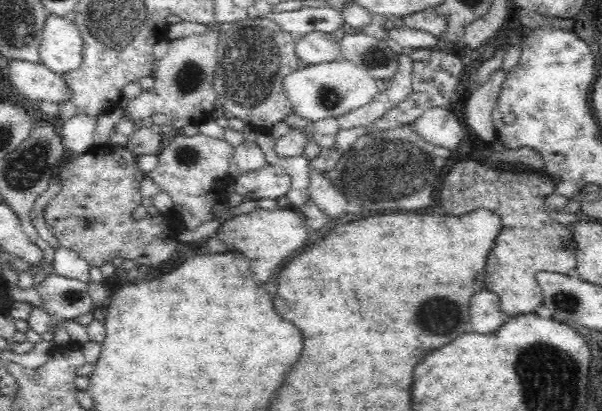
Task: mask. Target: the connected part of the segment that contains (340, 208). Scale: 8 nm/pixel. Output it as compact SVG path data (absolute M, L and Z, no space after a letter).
M310 169L311 180L309 182L309 196L321 214L329 221L339 216L349 214L348 200L343 198L337 190L331 186L322 174L315 169Z

